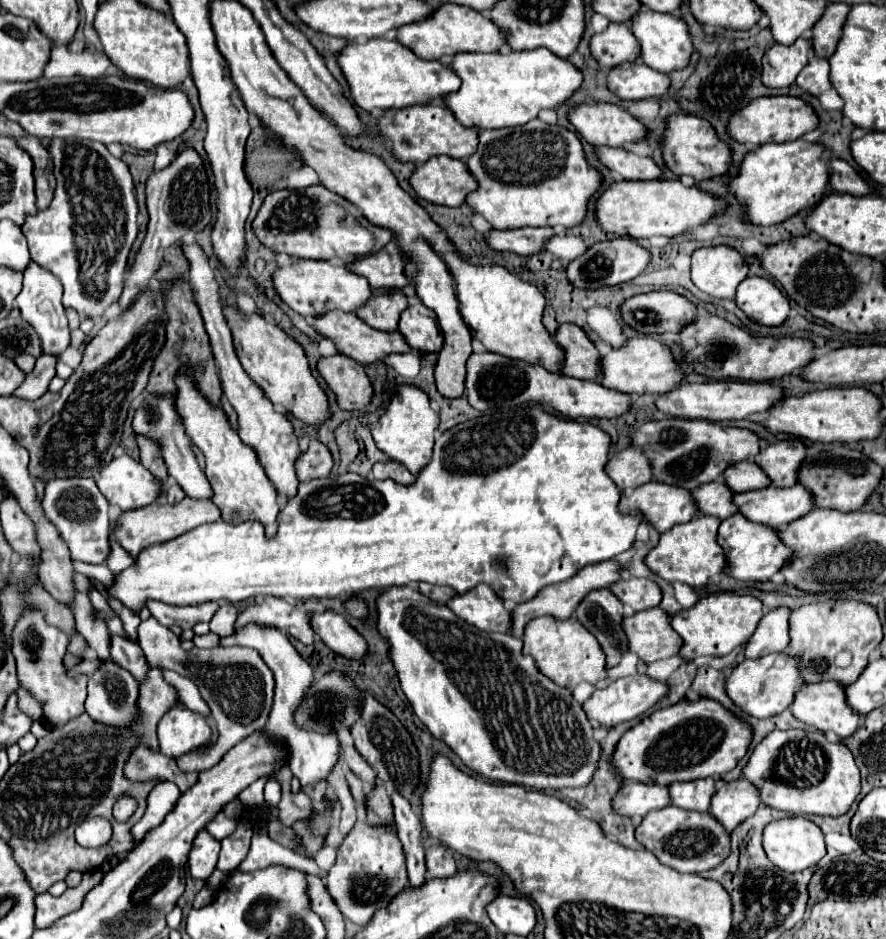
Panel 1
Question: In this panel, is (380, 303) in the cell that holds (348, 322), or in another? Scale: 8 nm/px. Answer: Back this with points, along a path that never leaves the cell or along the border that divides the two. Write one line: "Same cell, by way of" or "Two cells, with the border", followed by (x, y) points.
Two cells, with the border (354, 312), (363, 322), (377, 330), (398, 331)

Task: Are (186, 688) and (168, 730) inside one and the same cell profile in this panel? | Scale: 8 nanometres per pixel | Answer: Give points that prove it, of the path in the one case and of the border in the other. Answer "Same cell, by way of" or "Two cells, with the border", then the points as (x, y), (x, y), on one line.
Two cells, with the border (184, 706), (194, 712), (206, 715), (211, 720)

